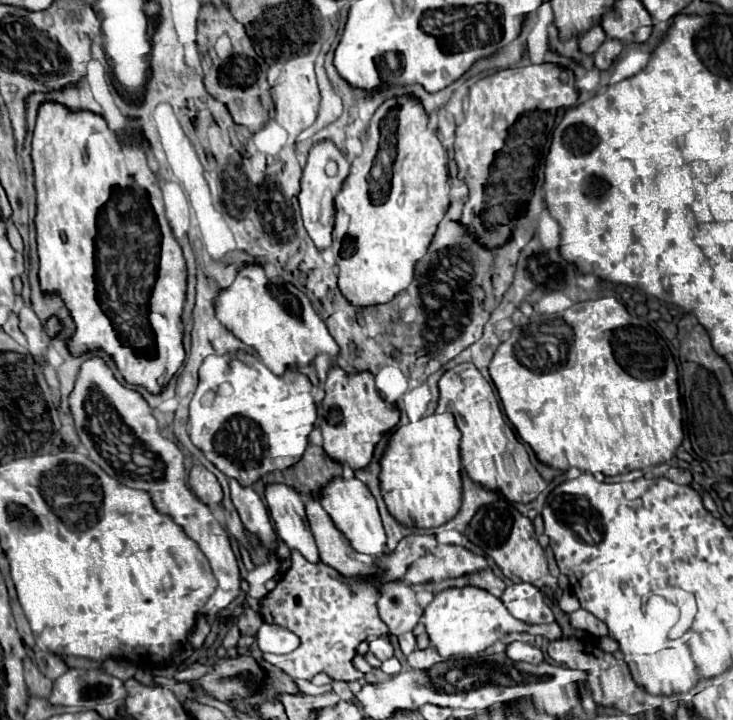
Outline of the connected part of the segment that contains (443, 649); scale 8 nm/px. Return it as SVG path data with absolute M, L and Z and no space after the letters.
M462 587L462 589L444 589L440 591L434 601L424 609L424 625L426 633L430 637L430 643L436 647L436 651L442 657L472 657L476 653L486 651L490 645L500 641L508 633L522 633L528 631L532 635L542 635L550 641L562 637L562 629L558 623L550 625L528 625L524 621L518 621L510 615L510 611L504 607L504 603L494 597L492 593L476 587Z

